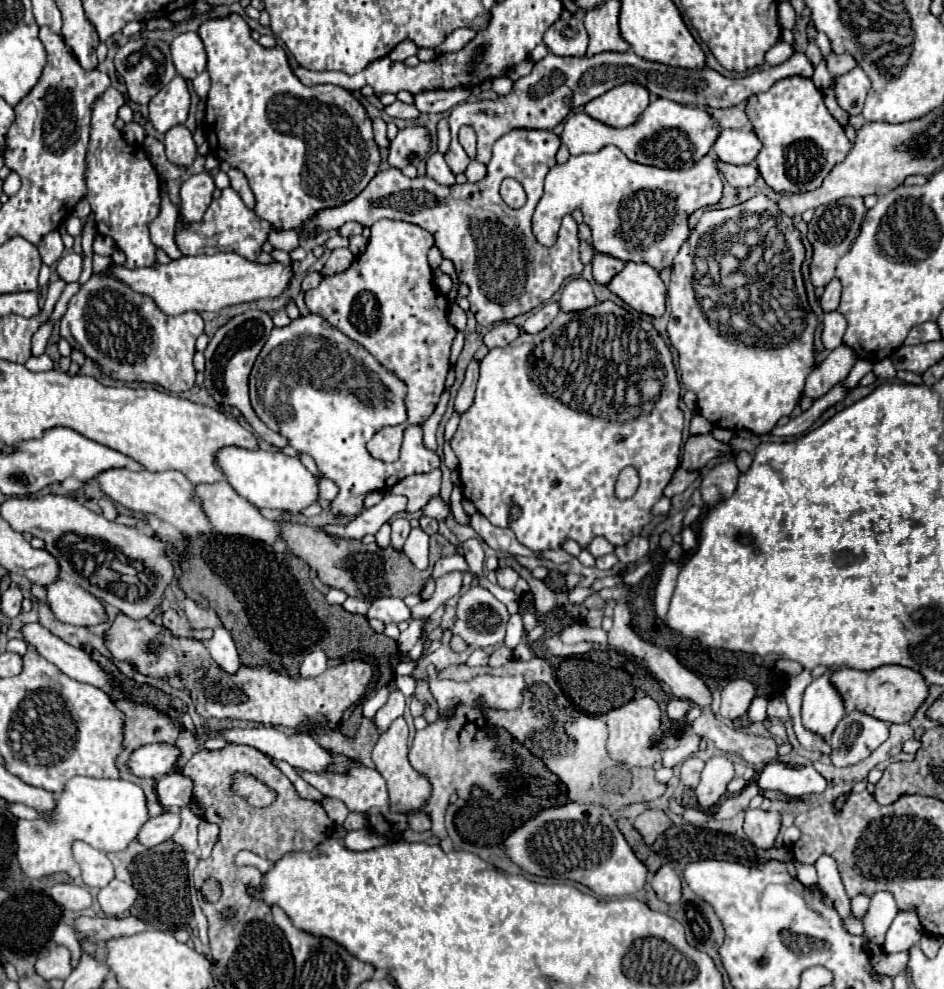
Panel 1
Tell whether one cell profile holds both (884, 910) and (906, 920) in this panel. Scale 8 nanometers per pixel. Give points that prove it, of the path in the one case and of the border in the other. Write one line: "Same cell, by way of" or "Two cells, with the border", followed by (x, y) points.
Two cells, with the border (880, 947), (883, 945), (886, 933), (899, 910)

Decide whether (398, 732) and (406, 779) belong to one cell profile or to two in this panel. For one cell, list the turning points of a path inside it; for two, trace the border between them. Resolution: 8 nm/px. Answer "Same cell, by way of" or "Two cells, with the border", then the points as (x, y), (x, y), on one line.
Same cell, by way of (397, 758)

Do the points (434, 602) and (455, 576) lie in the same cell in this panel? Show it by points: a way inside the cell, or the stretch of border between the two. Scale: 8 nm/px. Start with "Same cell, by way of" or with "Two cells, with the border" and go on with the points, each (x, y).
Same cell, by way of (446, 589)

